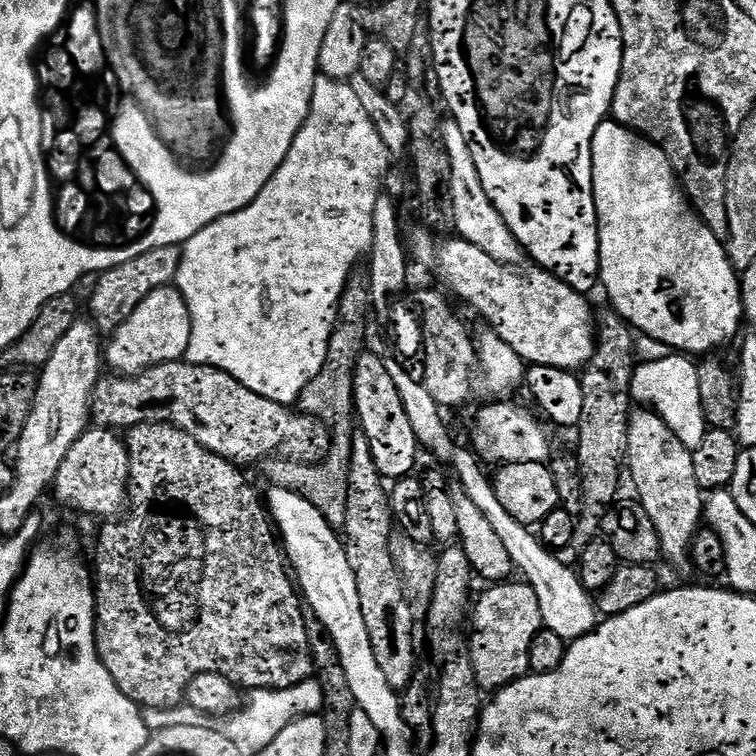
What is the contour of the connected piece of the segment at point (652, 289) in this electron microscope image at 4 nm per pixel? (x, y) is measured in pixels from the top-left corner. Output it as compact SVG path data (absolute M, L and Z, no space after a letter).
M611 118L603 120L598 126L598 130L594 130L592 139L592 189L598 218L598 238L600 239L599 283L602 288L604 284L605 290L608 291L608 296L612 299L611 307L615 312L622 319L627 320L637 333L654 338L666 345L669 350L675 350L680 354L693 354L692 352L712 354L720 350L723 344L730 343L732 339L735 341L741 335L740 323L743 325L746 320L744 303L740 297L741 277L738 275L738 269L732 265L731 258L728 257L725 241L713 234L710 226L706 226L706 222L702 222L702 218L692 207L680 181L676 179L676 172L672 168L668 155L647 136L633 132L631 128L622 126L617 120Z

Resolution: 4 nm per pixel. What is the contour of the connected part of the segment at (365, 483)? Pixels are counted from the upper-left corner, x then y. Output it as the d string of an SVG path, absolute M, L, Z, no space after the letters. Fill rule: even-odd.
M363 434L353 435L348 509L342 529L344 549L350 562L350 570L354 570L354 582L358 582L358 598L362 598L362 616L366 618L366 630L370 630L370 646L374 646L374 658L377 659L378 667L382 669L388 685L404 690L413 683L412 675L416 672L416 616L412 613L413 601L404 590L404 578L396 562L394 544L392 548L392 528L394 532L390 492L378 466L374 464L370 442Z

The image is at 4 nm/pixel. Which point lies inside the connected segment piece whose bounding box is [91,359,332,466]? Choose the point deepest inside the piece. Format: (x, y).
(223, 416)

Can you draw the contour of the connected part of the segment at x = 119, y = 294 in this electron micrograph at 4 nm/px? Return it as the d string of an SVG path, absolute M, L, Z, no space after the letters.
M171 244L170 246L158 246L154 250L146 250L146 254L103 273L97 279L100 281L97 282L96 289L92 292L90 316L96 327L104 334L115 332L122 322L126 322L126 318L130 318L130 314L134 314L136 307L149 294L159 288L167 288L175 281L181 262L181 245Z

